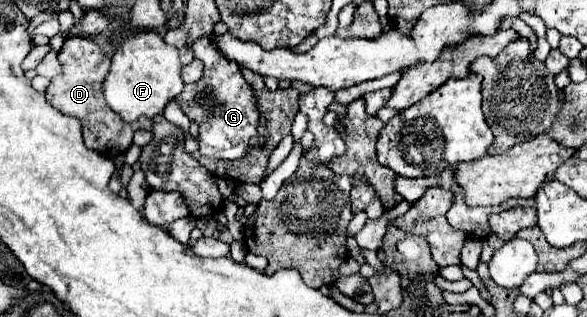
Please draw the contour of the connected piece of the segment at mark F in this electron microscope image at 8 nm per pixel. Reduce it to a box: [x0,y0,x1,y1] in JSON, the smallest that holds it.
[102,31,184,123]

